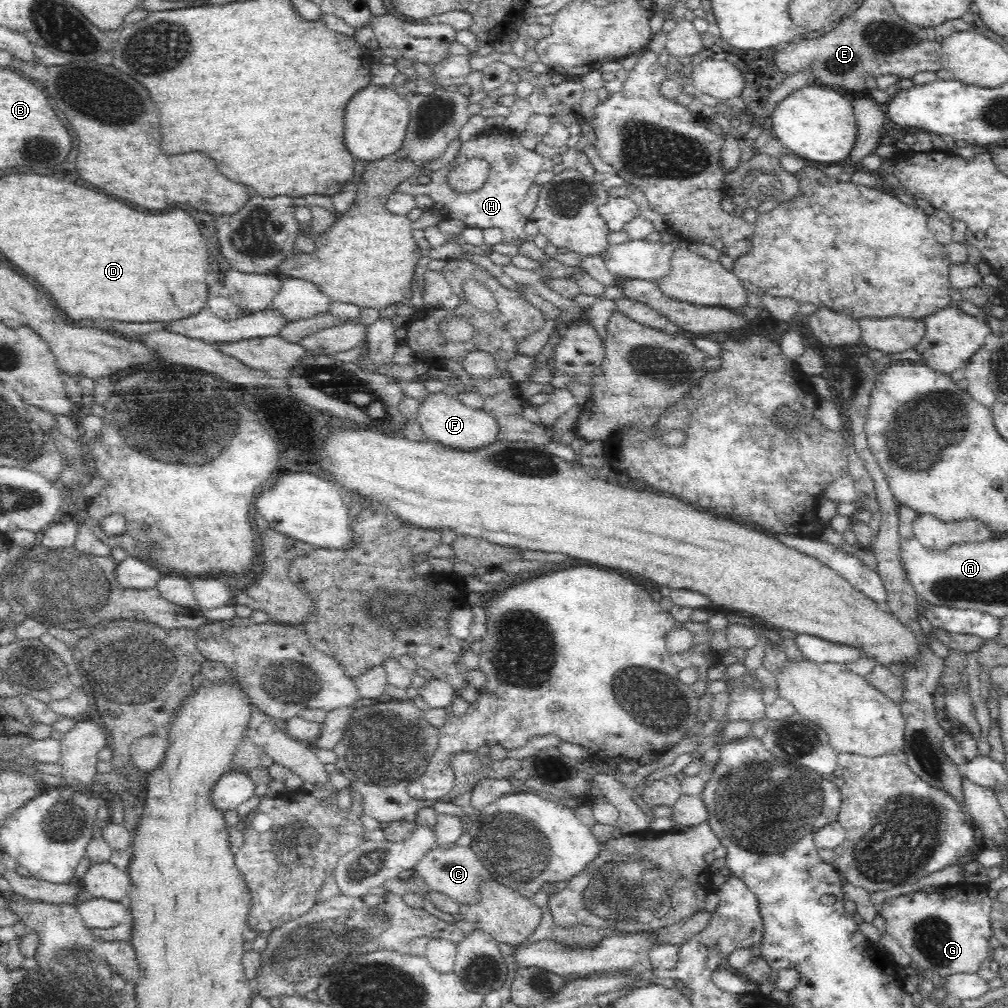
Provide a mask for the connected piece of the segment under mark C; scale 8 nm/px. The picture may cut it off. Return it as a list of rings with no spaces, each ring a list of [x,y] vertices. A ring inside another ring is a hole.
[[[438,845],[420,858],[415,870],[421,874],[421,877],[432,891],[447,894],[450,898],[456,899],[461,905],[475,905],[480,902],[480,885],[495,880],[493,874],[486,870],[471,845]]]

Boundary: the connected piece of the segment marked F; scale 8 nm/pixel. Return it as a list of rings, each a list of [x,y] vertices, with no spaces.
[[[443,391],[427,392],[426,396],[418,402],[415,420],[428,440],[435,440],[450,448],[459,448],[460,451],[474,450],[492,444],[496,442],[498,436],[498,425],[488,412],[467,406],[457,396],[447,395]]]

